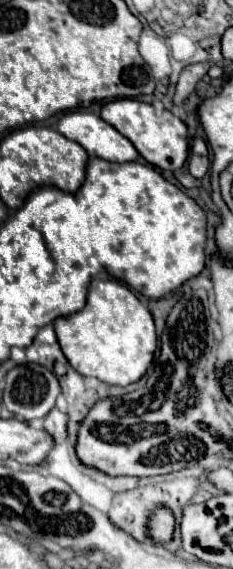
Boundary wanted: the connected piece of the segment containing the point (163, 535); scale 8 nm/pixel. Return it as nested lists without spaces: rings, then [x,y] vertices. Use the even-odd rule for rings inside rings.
[[[158,506],[148,518],[148,538],[154,544],[168,544],[174,538],[176,518],[174,512],[166,506]]]

